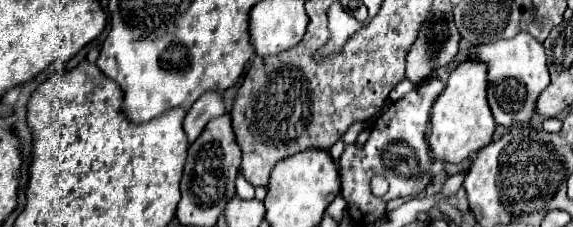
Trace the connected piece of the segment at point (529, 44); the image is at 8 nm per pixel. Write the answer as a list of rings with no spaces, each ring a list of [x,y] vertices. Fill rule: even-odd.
[[[520,32],[512,40],[498,40],[476,46],[470,58],[478,58],[488,64],[488,104],[496,124],[504,128],[530,124],[536,116],[536,100],[550,80],[542,44],[528,36],[528,32]]]

